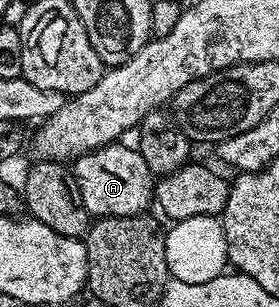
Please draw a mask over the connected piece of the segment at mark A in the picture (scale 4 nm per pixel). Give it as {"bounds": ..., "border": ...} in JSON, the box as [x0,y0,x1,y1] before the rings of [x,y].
{"bounds":[73,142,155,218],"border":[[[123,142],[107,144],[95,152],[76,156],[73,171],[77,178],[77,190],[81,190],[81,202],[93,218],[100,216],[142,216],[152,207],[155,198],[155,180],[138,147],[126,148]]]}

